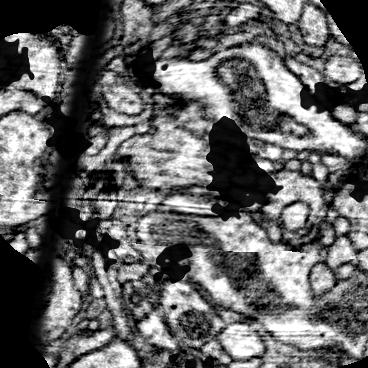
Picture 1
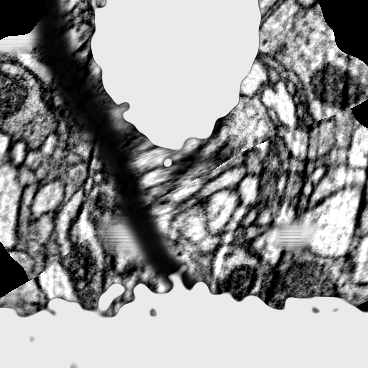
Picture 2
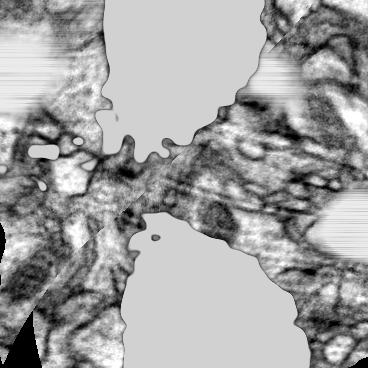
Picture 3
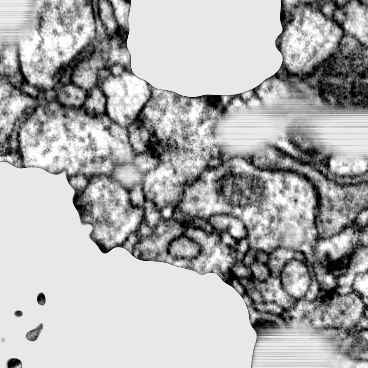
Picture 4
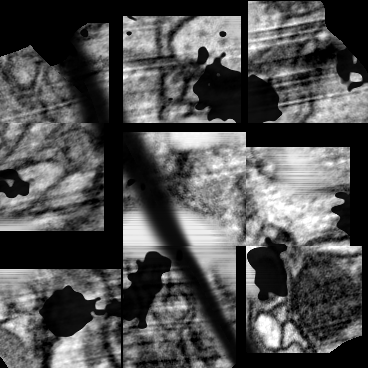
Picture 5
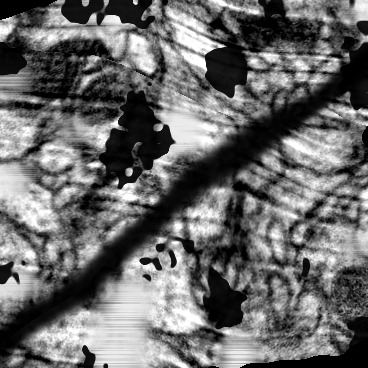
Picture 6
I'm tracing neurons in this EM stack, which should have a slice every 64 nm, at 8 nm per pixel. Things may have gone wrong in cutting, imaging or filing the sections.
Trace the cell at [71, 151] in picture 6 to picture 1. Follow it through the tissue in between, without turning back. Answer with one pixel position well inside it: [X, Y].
[157, 333]

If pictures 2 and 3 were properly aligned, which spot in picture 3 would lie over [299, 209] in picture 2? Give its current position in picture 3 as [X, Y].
[113, 302]

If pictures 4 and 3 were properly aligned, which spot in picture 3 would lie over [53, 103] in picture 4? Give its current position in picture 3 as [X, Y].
[43, 107]

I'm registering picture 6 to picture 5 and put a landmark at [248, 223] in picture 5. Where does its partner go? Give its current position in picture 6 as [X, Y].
[78, 195]

